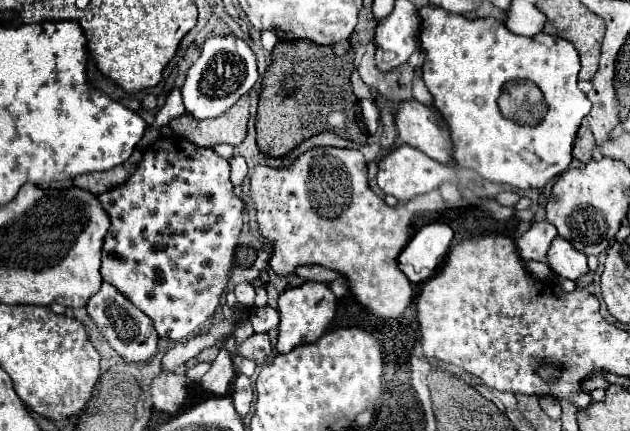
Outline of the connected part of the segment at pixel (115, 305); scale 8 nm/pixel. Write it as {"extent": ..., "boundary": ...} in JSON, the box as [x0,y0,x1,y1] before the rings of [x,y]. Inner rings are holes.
{"extent":[86,282,158,362],"boundary":[[[102,282],[102,288],[88,300],[86,310],[90,318],[96,318],[104,324],[104,338],[126,362],[146,362],[156,354],[158,334],[154,332],[154,322],[142,310],[134,308],[134,304],[130,304],[130,300],[126,300],[112,284]]]}

